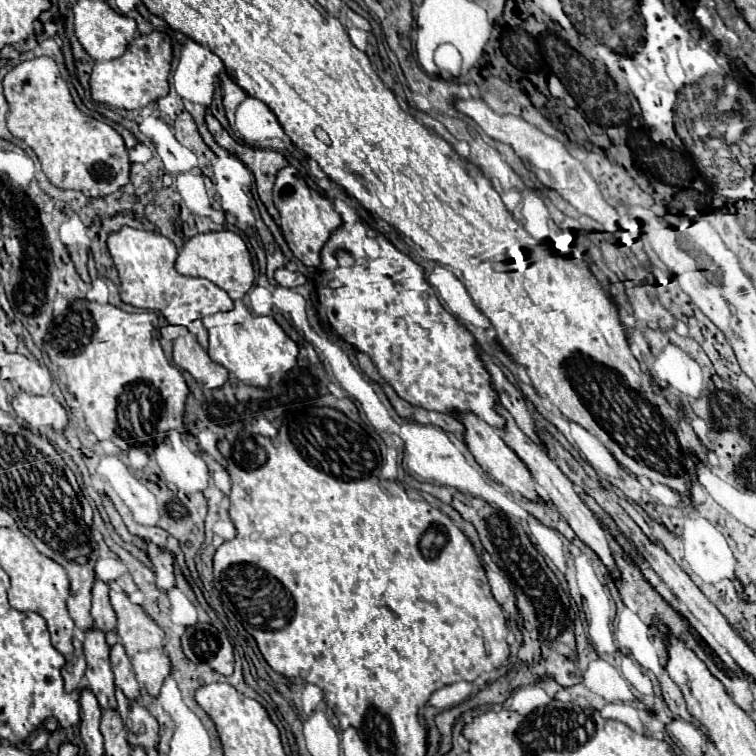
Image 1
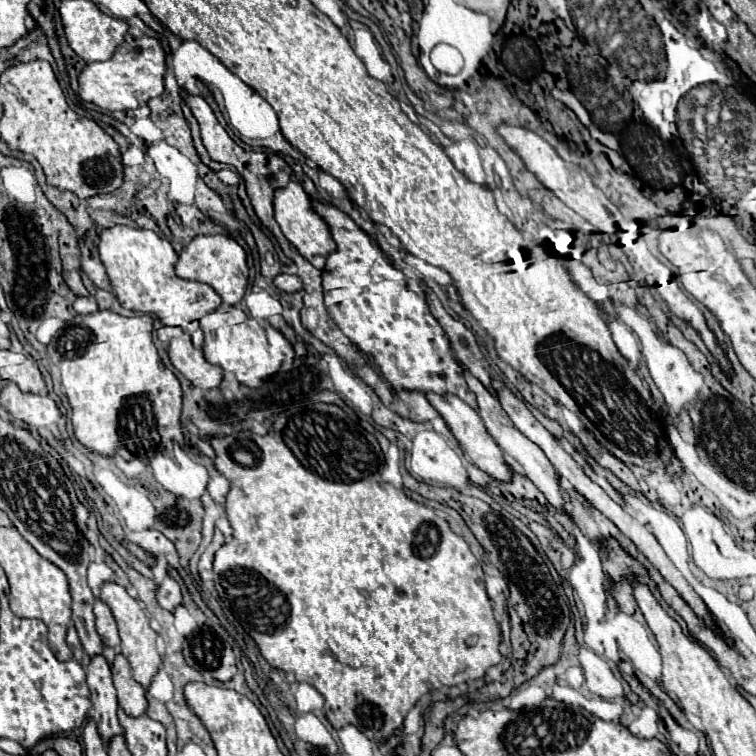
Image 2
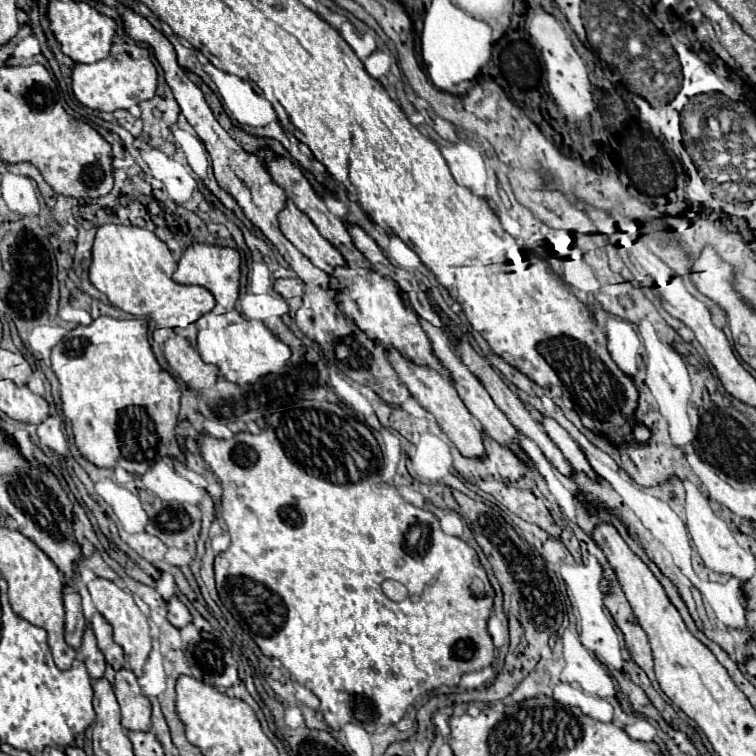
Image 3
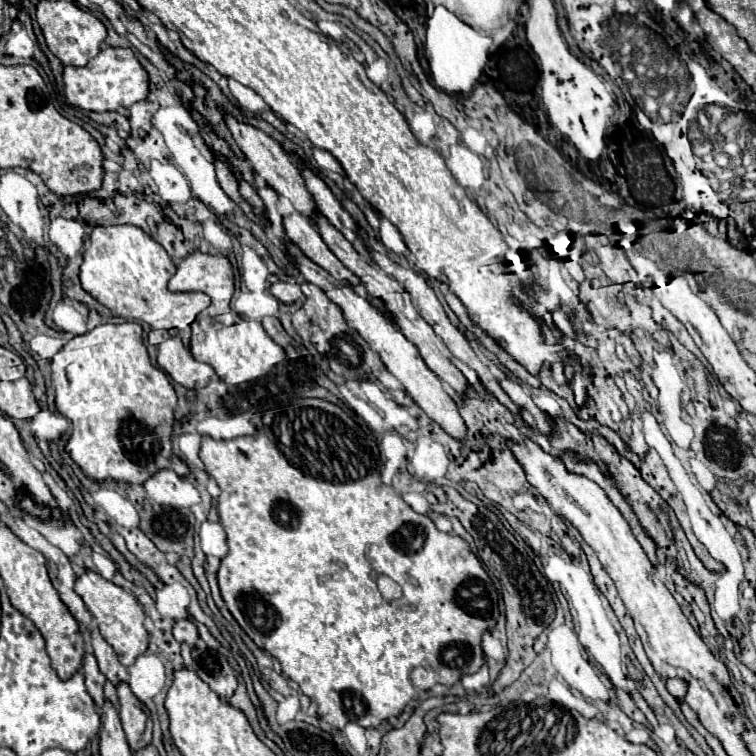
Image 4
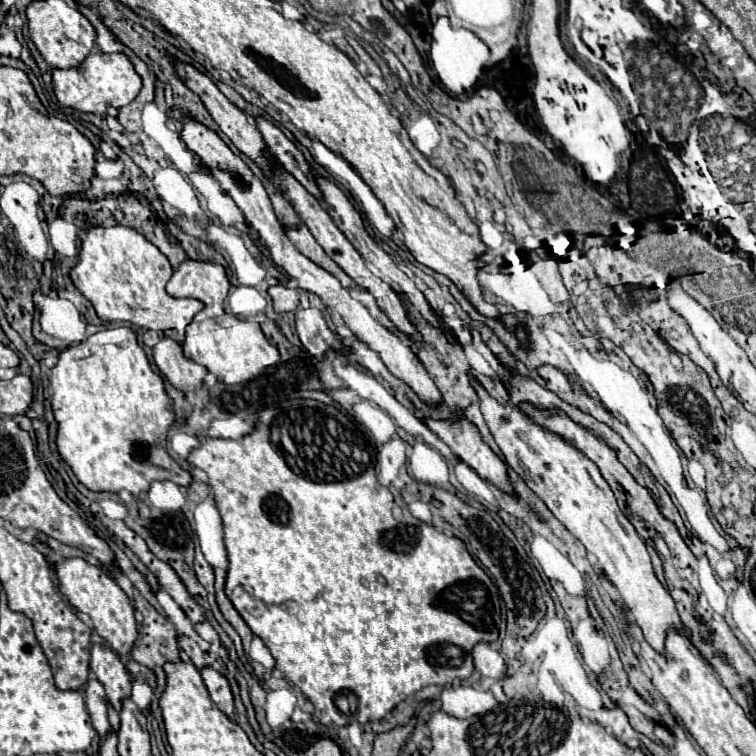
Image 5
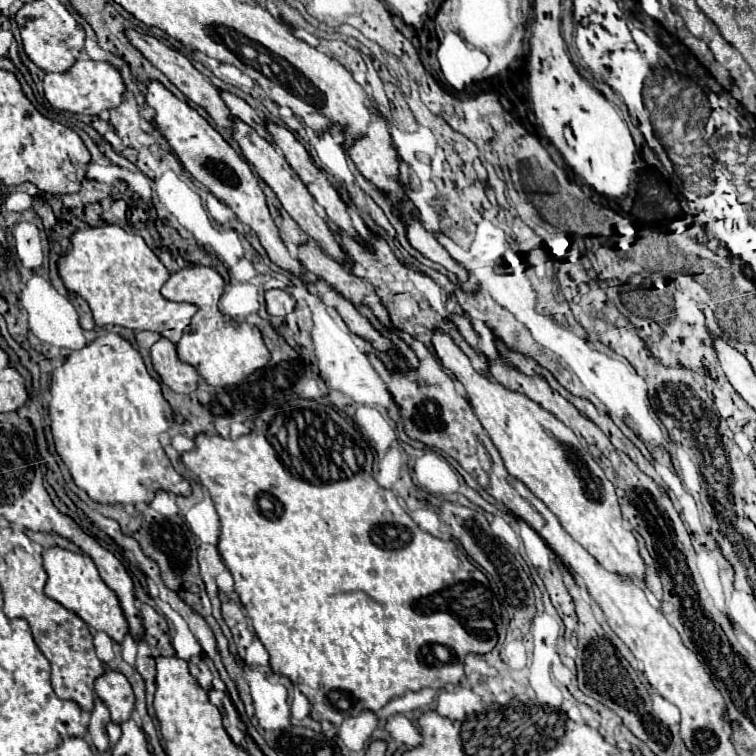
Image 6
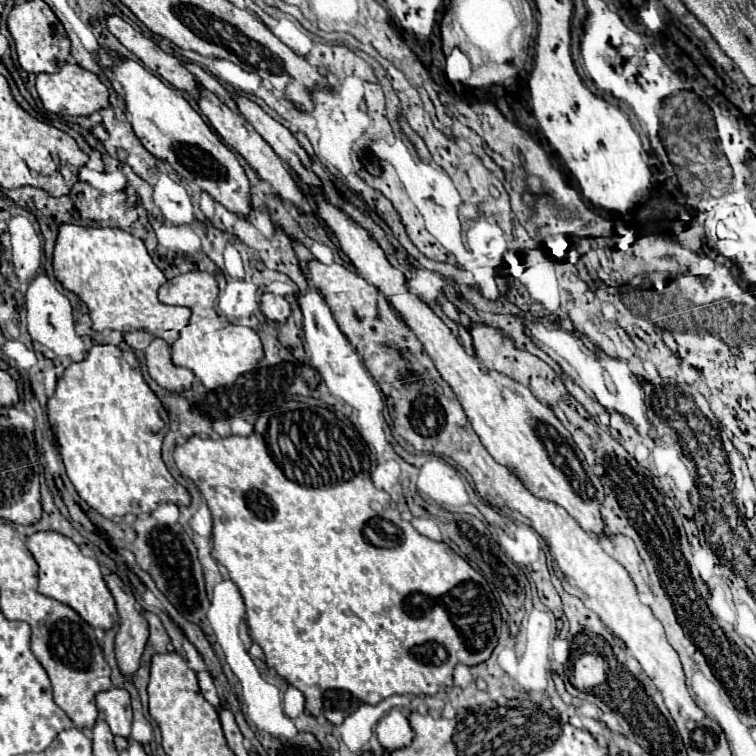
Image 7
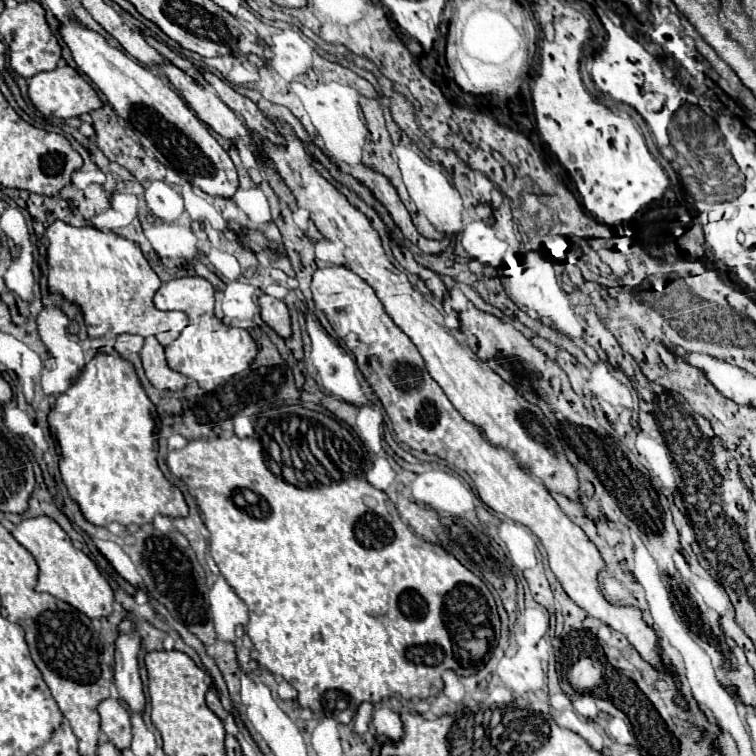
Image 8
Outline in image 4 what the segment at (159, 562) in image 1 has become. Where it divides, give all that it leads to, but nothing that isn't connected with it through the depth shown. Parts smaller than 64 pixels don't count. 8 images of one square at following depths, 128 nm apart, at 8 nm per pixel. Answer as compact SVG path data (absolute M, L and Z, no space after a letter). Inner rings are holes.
M178 620L174 622L174 638L178 642L188 644L190 648L196 648L196 640L198 640L198 630L194 626L192 620Z

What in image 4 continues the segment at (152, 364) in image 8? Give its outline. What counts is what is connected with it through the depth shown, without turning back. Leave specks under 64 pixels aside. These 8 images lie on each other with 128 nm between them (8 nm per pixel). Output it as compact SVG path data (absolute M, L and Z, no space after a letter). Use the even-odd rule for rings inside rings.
M178 336L158 344L158 366L184 388L204 388L210 382L214 370L198 362Z

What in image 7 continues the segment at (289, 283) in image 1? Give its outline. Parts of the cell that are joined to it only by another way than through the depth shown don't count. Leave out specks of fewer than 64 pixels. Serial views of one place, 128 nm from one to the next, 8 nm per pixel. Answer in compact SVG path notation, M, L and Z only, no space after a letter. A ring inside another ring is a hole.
M262 294L262 314L276 322L286 322L290 316L290 304L276 294Z

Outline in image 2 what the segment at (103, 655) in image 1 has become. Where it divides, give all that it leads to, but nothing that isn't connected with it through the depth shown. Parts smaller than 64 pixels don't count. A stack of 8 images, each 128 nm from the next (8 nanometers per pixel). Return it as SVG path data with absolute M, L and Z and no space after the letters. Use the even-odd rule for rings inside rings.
M94 656L94 660L90 660L86 666L86 674L92 698L90 718L96 722L102 742L108 744L114 736L124 736L124 732L116 716L118 702L114 696L114 684L110 680L110 666L104 656Z

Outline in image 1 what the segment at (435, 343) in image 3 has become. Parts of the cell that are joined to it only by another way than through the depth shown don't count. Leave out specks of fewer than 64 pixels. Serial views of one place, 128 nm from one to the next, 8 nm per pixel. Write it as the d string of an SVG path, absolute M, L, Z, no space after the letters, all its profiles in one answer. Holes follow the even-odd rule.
M494 404L494 410L506 420L506 424L504 424L504 436L502 436L502 440L508 444L508 448L512 448L514 452L516 452L516 456L526 464L526 468L530 470L530 474L532 474L532 478L536 480L536 484L548 494L548 498L552 500L552 504L556 506L556 510L566 518L566 522L570 524L570 528L576 532L576 536L586 544L586 546L590 546L596 554L598 554L598 558L604 562L604 566L610 570L610 572L614 572L614 576L618 578L618 568L616 568L616 564L614 564L614 558L612 558L612 550L610 550L610 544L608 544L608 538L606 538L606 532L602 530L602 526L600 526L600 522L596 520L596 516L594 516L594 512L584 504L584 500L574 492L574 486L572 486L572 482L566 478L566 476L562 476L562 472L558 472L558 466L546 456L546 452L536 444L536 442L532 442L518 426L516 426L516 422L514 422L514 418L510 416L510 412L506 412L506 408L504 406L500 406L500 404Z

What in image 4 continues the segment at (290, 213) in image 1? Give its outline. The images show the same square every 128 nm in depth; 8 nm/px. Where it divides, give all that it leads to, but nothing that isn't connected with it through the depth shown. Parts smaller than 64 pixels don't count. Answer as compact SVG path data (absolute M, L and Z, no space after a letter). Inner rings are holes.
M294 212L284 218L284 230L286 236L294 244L298 244L304 256L308 256L312 262L330 272L336 280L348 280L352 276L352 272L326 248L326 244L322 244L322 238L318 236L314 224L310 224L310 218L300 212Z

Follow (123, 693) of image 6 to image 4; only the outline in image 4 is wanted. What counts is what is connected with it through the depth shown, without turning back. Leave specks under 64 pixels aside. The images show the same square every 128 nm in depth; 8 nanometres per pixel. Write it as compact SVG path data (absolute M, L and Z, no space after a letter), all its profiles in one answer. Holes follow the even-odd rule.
M98 628L92 632L92 648L94 648L94 656L98 660L98 668L100 672L114 684L118 686L120 682L128 682L128 670L120 664L116 652L110 648L110 644L102 638L102 634L98 632Z

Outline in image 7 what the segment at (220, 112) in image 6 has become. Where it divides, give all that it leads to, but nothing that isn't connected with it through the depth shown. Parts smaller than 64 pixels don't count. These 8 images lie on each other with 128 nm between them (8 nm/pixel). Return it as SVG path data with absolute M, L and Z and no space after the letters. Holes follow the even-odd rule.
M106 16L108 30L130 50L138 56L138 60L150 68L154 74L168 80L174 88L186 90L190 96L198 98L196 78L186 70L182 62L178 62L174 56L160 50L150 38L138 34L128 22L124 22L120 16Z

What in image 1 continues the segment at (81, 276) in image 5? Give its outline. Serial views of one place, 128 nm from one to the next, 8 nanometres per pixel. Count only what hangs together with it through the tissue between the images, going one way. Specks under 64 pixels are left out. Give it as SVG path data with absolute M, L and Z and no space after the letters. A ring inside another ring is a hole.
M120 228L108 236L108 250L120 278L120 298L124 304L142 310L158 310L168 324L188 326L198 316L210 316L234 308L230 296L206 278L182 276L174 270L176 246L158 232Z

